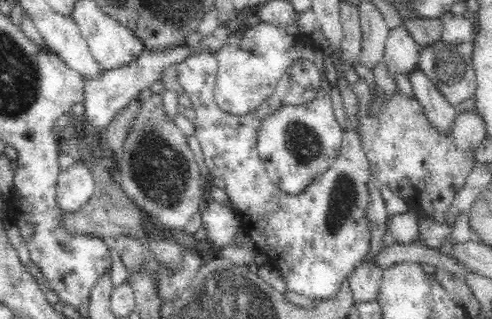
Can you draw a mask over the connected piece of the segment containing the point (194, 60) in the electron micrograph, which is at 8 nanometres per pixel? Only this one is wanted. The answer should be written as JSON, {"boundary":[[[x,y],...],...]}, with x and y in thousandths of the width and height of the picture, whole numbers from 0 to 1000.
{"boundary":[[[402,163],[380,185],[356,207],[356,238],[396,342],[398,433],[411,455],[419,514],[433,555],[455,564],[457,602],[486,665],[488,718],[506,734],[524,777],[524,793],[545,803],[547,824],[573,859],[579,906],[636,947],[650,934],[679,928],[687,909],[687,890],[707,865],[724,828],[732,828],[732,815],[742,809],[754,774],[752,712],[744,690],[750,508],[738,455],[732,455],[728,423],[715,408],[703,408],[697,420],[691,489],[679,514],[612,611],[585,614],[549,567],[533,520],[533,498],[524,489],[522,408],[528,401],[533,373],[520,351],[484,364],[457,354],[443,339],[431,295],[443,223],[435,166]]]}

